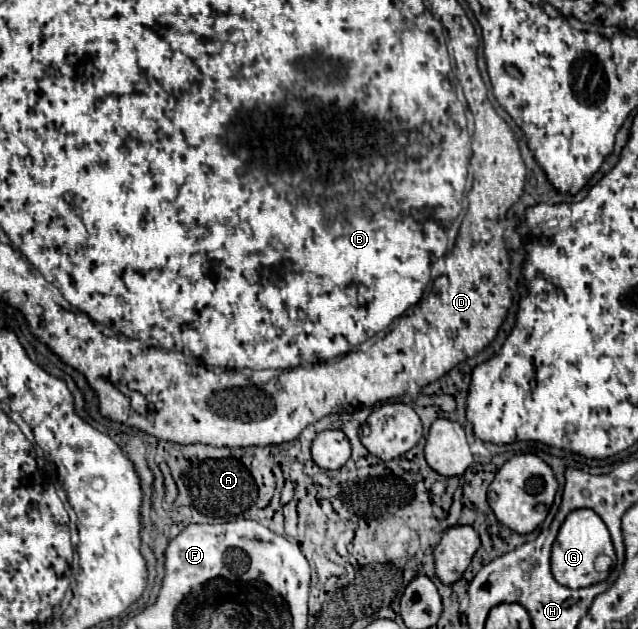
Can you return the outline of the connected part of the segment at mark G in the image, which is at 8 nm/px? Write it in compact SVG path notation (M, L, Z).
M578 509L572 511L566 521L562 523L556 541L552 545L552 575L554 579L570 589L580 589L580 587L590 587L600 581L598 571L594 569L594 561L598 555L608 555L616 559L614 547L610 533L604 525L604 521L592 511L592 509Z

